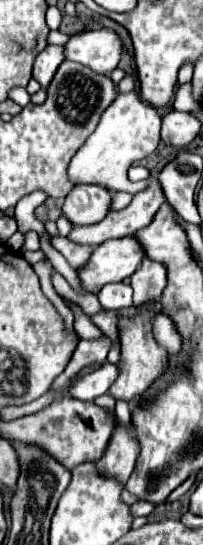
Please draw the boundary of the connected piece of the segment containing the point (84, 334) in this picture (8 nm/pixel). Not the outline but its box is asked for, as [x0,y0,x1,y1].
[70,306,102,340]

